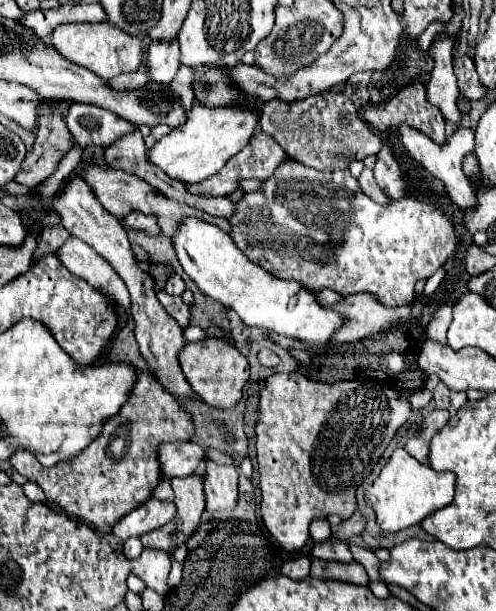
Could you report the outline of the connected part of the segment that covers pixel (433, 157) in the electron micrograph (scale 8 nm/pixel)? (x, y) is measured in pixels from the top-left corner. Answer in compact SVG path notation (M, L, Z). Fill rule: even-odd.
M401 126L401 128L397 128L397 130L399 130L401 144L403 144L405 152L407 152L415 162L419 162L427 172L431 172L437 180L441 180L441 182L445 184L445 192L447 192L447 196L451 198L453 204L457 204L461 210L477 208L477 194L475 194L471 182L465 178L465 174L463 174L463 170L461 170L463 156L475 148L475 144L473 144L473 130L459 126L459 128L455 130L455 134L453 134L445 144L435 144L435 142L429 140L429 136L425 136L423 132L417 132L417 130L409 128L409 126Z

